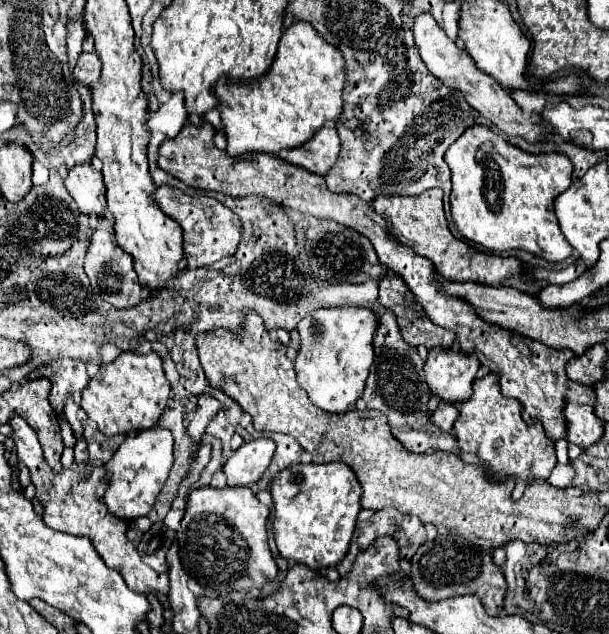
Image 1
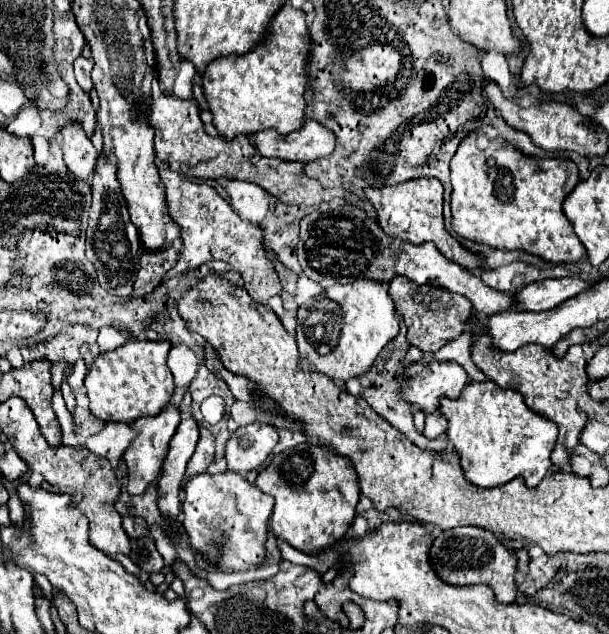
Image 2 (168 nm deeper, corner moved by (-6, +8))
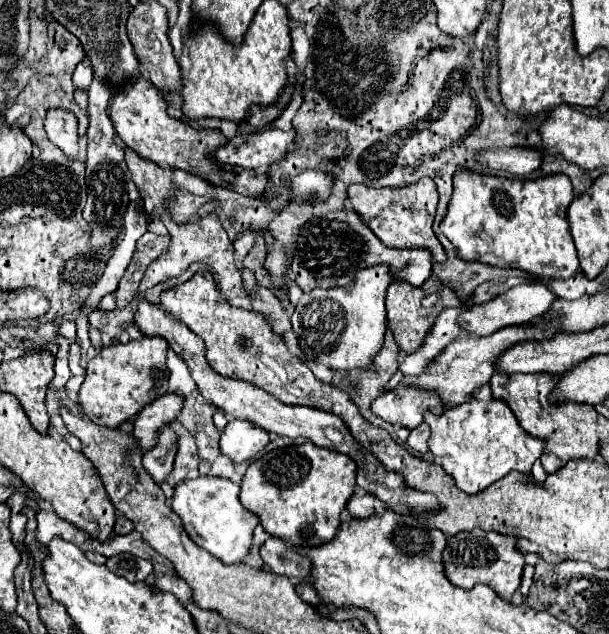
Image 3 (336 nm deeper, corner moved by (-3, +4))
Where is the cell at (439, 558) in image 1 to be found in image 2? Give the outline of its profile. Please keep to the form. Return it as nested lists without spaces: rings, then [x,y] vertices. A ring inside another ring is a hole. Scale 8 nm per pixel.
[[[455,527],[445,531],[433,541],[431,553],[431,567],[435,573],[451,583],[451,585],[489,585],[495,591],[499,603],[513,603],[517,585],[515,585],[515,571],[517,571],[517,557],[513,551],[503,547],[495,535],[483,531],[479,527]]]

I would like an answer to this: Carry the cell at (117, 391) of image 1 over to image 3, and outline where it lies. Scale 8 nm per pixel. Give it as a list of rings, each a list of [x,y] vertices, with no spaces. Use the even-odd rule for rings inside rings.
[[[144,337],[140,341],[128,341],[128,343],[112,343],[110,347],[104,347],[94,359],[88,361],[86,367],[86,379],[78,391],[80,407],[88,419],[92,419],[96,425],[116,429],[124,421],[130,421],[136,413],[140,413],[148,403],[168,393],[168,367],[166,367],[166,351],[168,341],[164,337]]]

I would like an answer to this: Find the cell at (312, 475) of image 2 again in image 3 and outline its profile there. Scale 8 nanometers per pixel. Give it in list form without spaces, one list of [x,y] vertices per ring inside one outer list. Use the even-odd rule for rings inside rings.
[[[306,441],[270,451],[258,457],[254,463],[250,463],[242,481],[240,501],[248,511],[260,517],[260,523],[268,535],[278,537],[294,547],[318,547],[322,543],[328,543],[336,535],[340,525],[340,513],[342,509],[346,509],[346,503],[352,497],[354,485],[356,485],[356,463],[352,463],[348,455],[340,455],[332,449],[316,447],[314,443]]]

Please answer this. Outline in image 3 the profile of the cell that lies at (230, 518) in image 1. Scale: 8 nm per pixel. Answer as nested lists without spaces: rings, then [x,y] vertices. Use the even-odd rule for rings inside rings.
[[[198,477],[192,481],[182,481],[176,485],[176,493],[170,503],[172,511],[182,519],[188,537],[204,547],[208,553],[218,557],[222,563],[240,563],[252,545],[252,533],[260,519],[242,507],[240,485],[224,477]]]

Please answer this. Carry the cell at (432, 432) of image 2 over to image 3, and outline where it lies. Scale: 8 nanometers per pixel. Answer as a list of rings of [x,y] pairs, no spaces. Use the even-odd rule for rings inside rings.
[[[420,423],[416,429],[412,429],[406,443],[418,453],[428,453],[428,437],[430,437],[430,427],[426,423]]]

